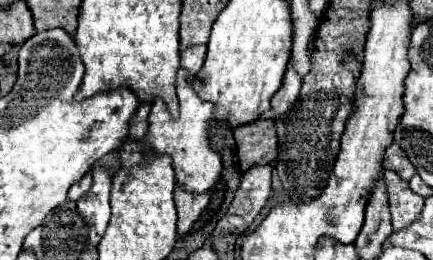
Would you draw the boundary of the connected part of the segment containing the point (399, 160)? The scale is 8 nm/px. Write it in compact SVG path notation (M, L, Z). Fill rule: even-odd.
M392 143L392 147L388 147L388 149L386 149L384 169L392 169L392 171L396 169L404 181L410 181L410 179L412 179L412 175L416 175L414 165L410 163L408 155L400 149L400 145L398 145L398 143Z

